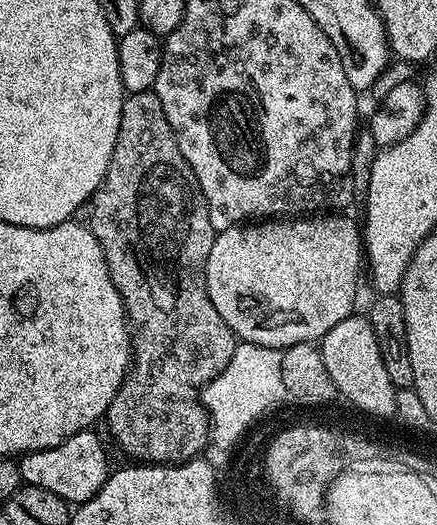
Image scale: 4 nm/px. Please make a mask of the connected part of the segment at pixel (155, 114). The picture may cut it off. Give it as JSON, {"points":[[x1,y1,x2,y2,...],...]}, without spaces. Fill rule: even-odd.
{"points":[[154,90,150,92,132,92,124,99,121,110,121,130,117,130,117,146,113,146,113,158,109,158,109,170,103,179,103,185,95,191,89,201,91,208,91,220,89,227,92,234,101,242,101,250,107,259,109,274,117,286,117,290,123,299,123,307,127,309,127,319,130,331,133,333,133,359,123,385,117,390,113,402,107,408,105,425,111,431,113,439,119,443,119,448,125,455,131,456,132,461,146,462,148,464,182,464,184,460,193,460,200,455,199,452,206,444,209,444,211,435,211,422,207,415,207,409,203,407,201,393,208,382,217,378,225,366,229,366,229,358,233,358,237,337,225,326,225,318,217,314,213,302,209,298,209,290,205,282,205,266,209,258,209,250,213,250,213,242,216,238,215,227,209,222,209,210,207,200,201,194,201,186,181,150,177,146,177,138,169,126,169,118,165,118,165,110,161,110,161,98,157,98]]}

